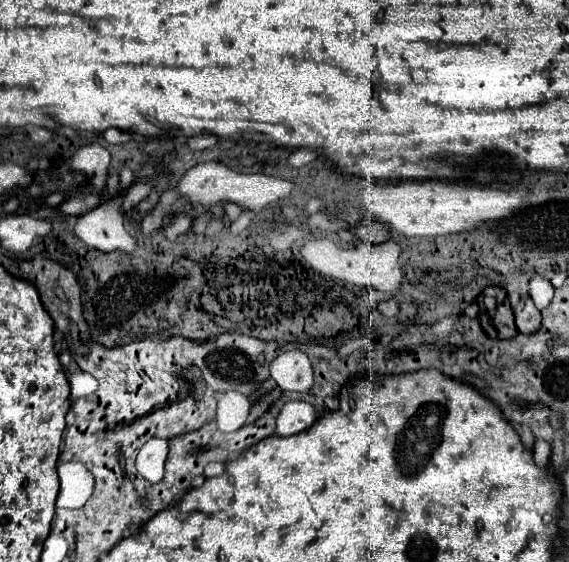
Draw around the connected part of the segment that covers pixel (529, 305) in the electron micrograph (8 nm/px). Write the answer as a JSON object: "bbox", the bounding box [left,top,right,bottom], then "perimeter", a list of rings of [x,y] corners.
{"bbox":[515,298,541,334],"perimeter":[[[521,298],[515,306],[515,322],[517,330],[523,334],[531,334],[541,326],[541,312],[533,304],[531,298]]]}

